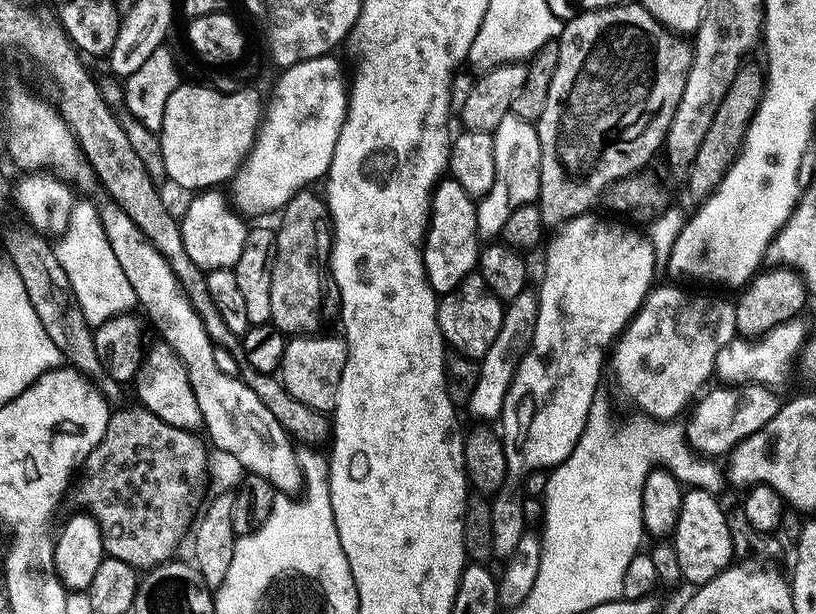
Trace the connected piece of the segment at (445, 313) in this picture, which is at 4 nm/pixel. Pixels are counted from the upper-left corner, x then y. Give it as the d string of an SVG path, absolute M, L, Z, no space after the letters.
M479 274L462 278L454 290L443 293L436 306L436 321L440 333L444 335L445 345L451 351L460 352L463 356L479 358L490 350L494 338L498 338L498 330L502 330L504 304L486 286Z

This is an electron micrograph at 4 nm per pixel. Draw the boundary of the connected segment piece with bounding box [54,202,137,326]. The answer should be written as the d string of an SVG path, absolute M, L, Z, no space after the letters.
M73 203L68 224L57 240L60 241L54 244L55 263L66 272L75 307L79 308L89 326L99 326L111 316L129 313L137 307L134 286L130 286L126 274L122 274L122 266L118 266L118 258L114 258L114 250L110 250L110 242L100 225L100 214L95 203Z

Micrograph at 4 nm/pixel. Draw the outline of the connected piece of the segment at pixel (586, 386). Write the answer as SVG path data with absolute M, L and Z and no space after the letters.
M585 214L565 220L555 229L547 241L544 252L544 281L538 287L540 309L532 344L522 358L510 390L504 399L504 408L498 417L499 431L506 454L506 478L504 484L491 497L490 530L494 534L493 553L507 558L514 554L518 538L526 531L523 502L526 493L524 480L531 472L551 470L562 463L574 450L592 401L597 399L596 387L600 384L600 367L606 364L606 354L600 348L613 343L628 327L629 320L644 304L644 297L652 291L658 267L649 237L636 228L627 228L616 220L603 220L600 216Z

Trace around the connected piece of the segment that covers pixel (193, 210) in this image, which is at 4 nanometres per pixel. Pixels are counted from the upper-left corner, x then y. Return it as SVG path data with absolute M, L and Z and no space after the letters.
M204 190L196 196L188 204L184 216L179 217L180 233L182 234L182 243L186 245L186 254L190 254L194 266L204 269L205 273L213 272L219 268L235 269L238 257L242 255L242 245L246 242L246 234L249 225L246 223L245 217L230 203L229 197L224 196L220 190Z

